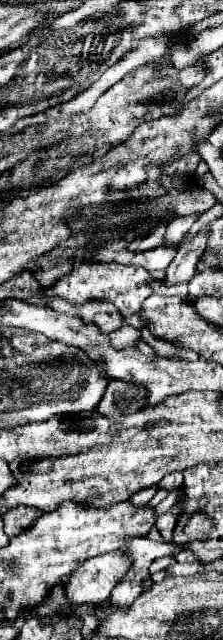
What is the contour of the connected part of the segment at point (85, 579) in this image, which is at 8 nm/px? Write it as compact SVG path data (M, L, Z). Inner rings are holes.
M113 551L97 555L69 577L65 591L73 605L99 605L103 603L113 587L121 583L125 573L131 569L133 559L125 551Z

